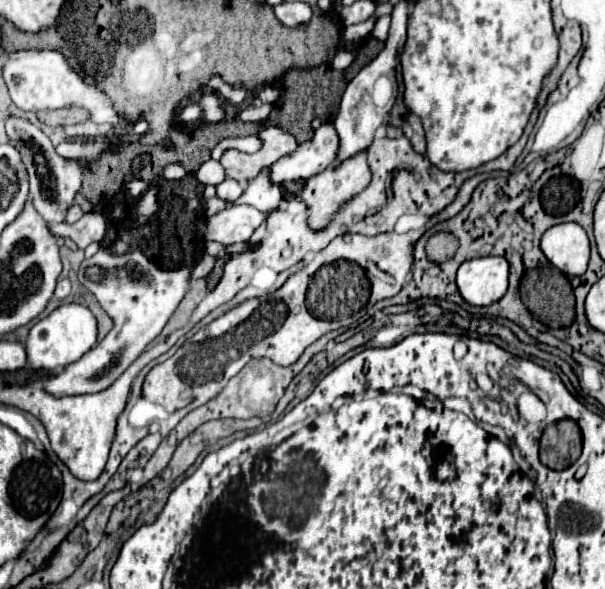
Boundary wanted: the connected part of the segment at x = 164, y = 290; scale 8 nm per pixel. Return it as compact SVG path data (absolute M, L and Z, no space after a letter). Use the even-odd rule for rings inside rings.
M99 249L93 257L81 263L77 273L81 285L85 285L97 297L99 305L113 319L113 331L109 331L109 335L91 351L87 351L79 361L67 365L55 375L49 375L43 381L45 391L57 397L99 393L105 391L105 387L111 387L123 375L129 363L133 363L137 355L163 331L169 317L191 287L193 267L159 269L139 249L123 255L113 255L107 249ZM135 329L139 329L139 333L135 333Z

